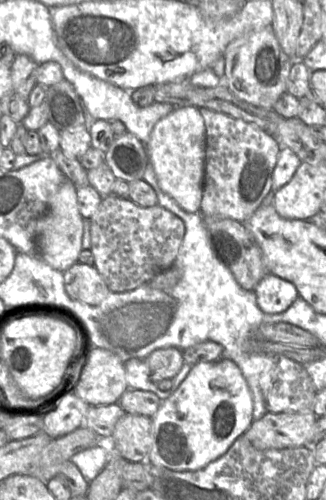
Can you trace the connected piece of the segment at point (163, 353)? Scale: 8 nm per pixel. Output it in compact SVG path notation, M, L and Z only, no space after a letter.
M176 347L161 348L146 358L150 378L154 383L173 379L185 363L182 351Z

